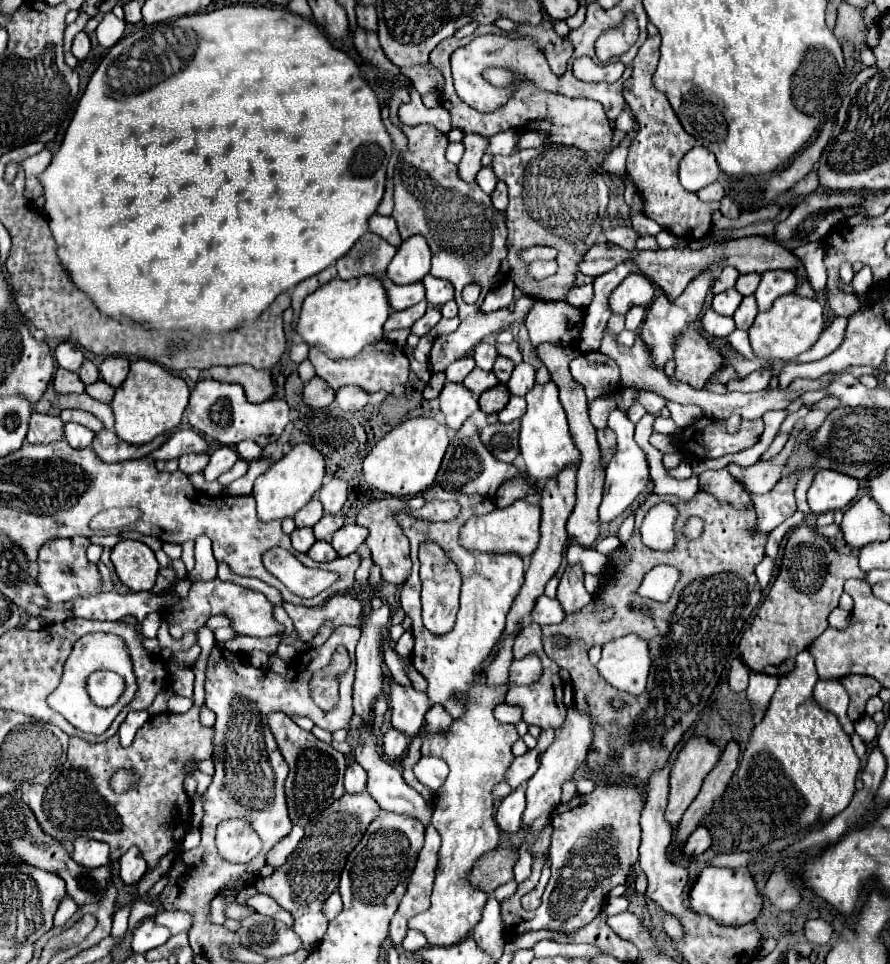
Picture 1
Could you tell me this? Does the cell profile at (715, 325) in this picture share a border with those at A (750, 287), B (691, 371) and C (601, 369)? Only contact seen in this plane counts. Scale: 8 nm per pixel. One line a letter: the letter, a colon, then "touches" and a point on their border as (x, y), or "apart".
A: apart
B: touches (706, 335)
C: apart

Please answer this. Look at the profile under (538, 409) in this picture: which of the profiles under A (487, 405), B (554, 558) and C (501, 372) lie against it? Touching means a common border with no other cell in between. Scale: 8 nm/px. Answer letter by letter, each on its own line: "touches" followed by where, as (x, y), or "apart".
A: apart
B: touches (559, 472)
C: apart

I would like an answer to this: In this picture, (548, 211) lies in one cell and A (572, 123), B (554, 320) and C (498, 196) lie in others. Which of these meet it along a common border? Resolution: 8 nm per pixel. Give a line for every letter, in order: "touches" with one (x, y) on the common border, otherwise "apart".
A: touches (570, 146)
B: touches (550, 300)
C: touches (506, 194)

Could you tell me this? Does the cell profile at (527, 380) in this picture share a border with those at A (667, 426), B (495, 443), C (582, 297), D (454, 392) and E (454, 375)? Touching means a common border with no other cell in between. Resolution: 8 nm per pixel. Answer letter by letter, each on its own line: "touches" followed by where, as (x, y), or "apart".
A: apart
B: apart
C: apart
D: apart
E: apart

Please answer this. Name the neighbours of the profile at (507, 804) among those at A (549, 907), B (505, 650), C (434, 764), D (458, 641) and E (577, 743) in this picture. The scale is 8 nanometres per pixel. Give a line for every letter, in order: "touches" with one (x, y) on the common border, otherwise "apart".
A: apart
B: apart
C: apart
D: touches (496, 821)
E: touches (525, 806)

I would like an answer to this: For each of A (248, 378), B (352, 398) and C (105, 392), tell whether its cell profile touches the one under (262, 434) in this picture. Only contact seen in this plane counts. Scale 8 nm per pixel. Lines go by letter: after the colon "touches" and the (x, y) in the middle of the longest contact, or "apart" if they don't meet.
A: touches (243, 389)
B: apart
C: apart

